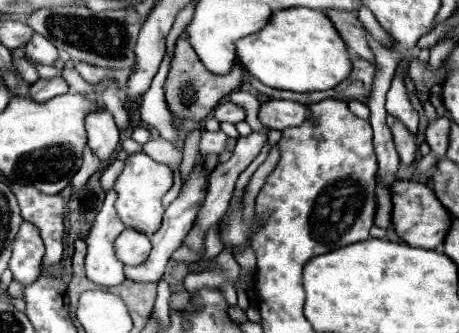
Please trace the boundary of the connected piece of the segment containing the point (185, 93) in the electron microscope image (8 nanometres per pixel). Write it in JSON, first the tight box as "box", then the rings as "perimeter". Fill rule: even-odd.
{"box":[164,33,244,129],"perimeter":[[[182,33],[176,41],[174,57],[172,57],[172,63],[170,63],[170,73],[168,73],[166,83],[164,83],[164,95],[168,99],[168,109],[172,111],[172,115],[176,115],[176,119],[186,121],[184,127],[196,129],[198,123],[214,111],[214,107],[220,103],[220,99],[228,97],[236,87],[240,87],[242,73],[244,73],[244,69],[238,61],[232,63],[232,71],[228,71],[228,75],[216,75],[216,73],[208,71],[200,63],[192,45],[188,43],[188,35]]]}

